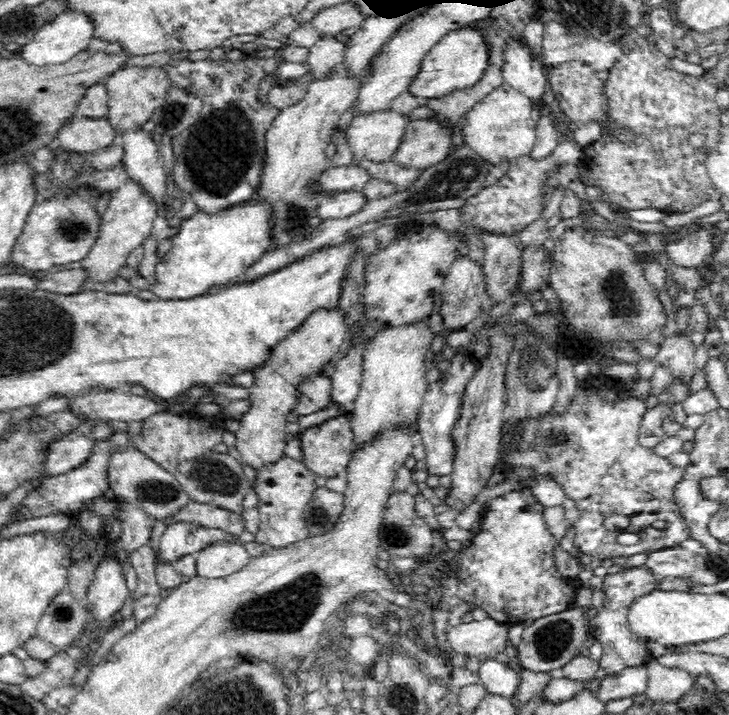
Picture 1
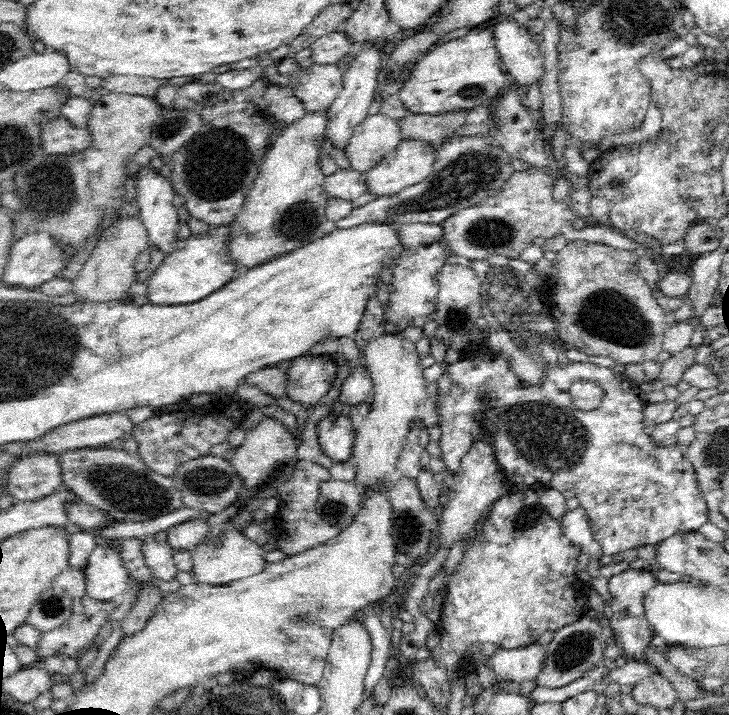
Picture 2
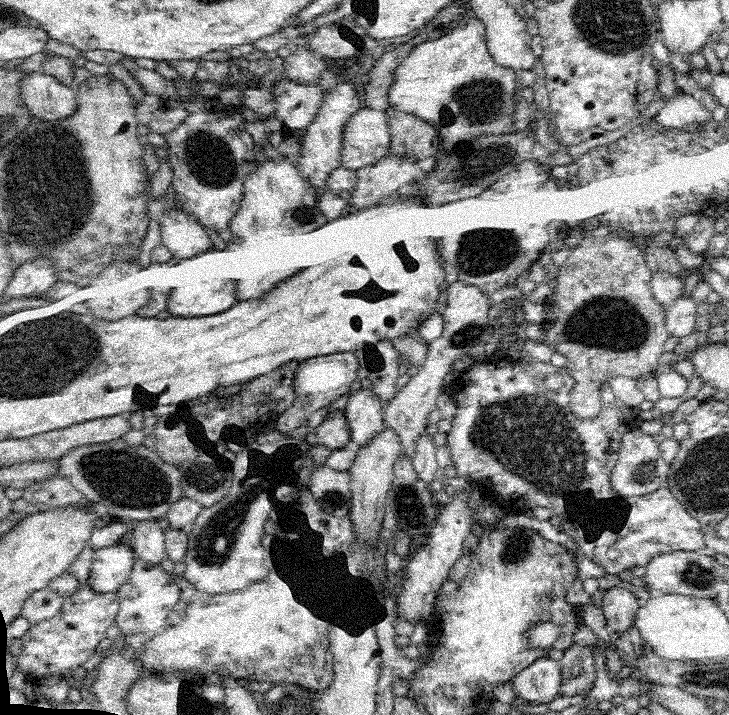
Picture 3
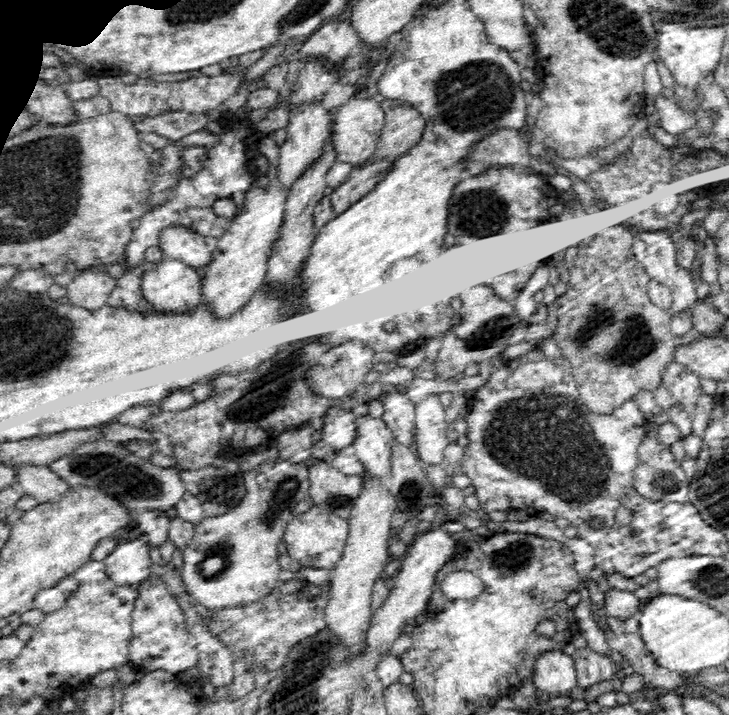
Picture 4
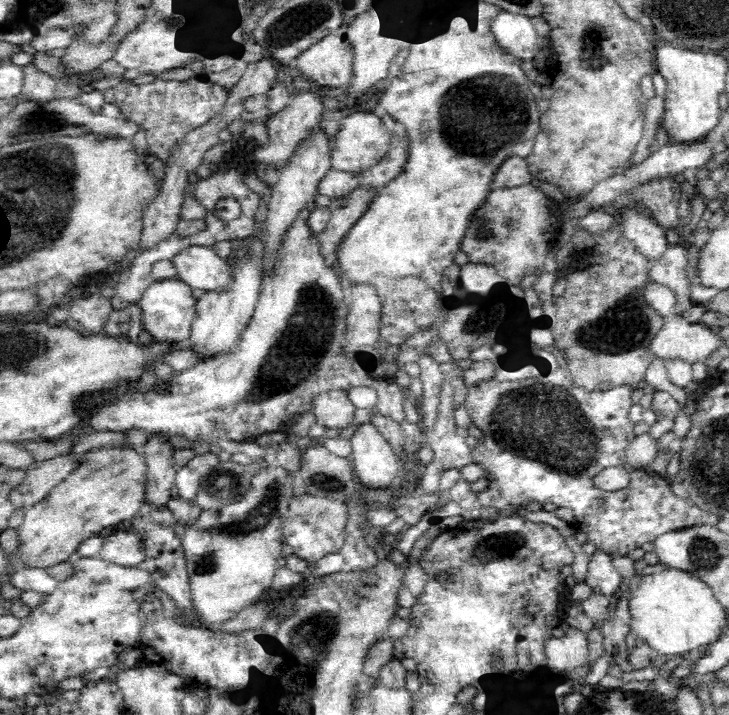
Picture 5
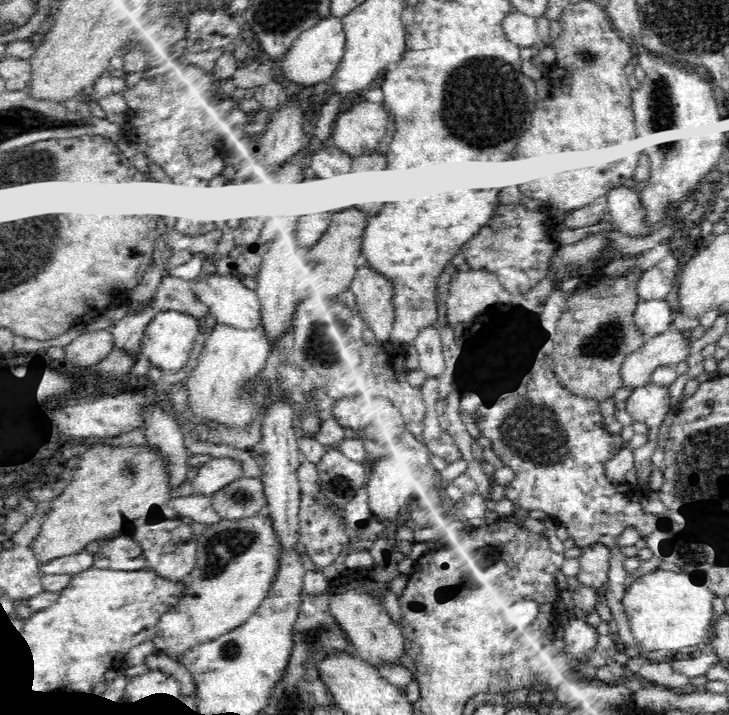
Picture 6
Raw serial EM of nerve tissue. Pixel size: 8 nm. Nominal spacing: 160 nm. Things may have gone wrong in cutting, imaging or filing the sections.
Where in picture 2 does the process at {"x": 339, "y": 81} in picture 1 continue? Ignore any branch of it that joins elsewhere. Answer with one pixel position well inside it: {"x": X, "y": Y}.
{"x": 286, "y": 211}

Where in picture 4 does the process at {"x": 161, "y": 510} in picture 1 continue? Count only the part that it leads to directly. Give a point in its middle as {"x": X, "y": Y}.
{"x": 138, "y": 485}

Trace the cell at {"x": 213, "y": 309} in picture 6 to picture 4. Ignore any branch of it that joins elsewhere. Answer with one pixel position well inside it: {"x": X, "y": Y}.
{"x": 176, "y": 243}

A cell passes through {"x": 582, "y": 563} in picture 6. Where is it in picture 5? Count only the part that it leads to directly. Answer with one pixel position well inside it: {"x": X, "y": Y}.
{"x": 603, "y": 578}

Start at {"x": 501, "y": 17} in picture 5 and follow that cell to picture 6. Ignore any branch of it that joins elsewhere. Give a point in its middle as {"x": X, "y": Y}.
{"x": 520, "y": 29}

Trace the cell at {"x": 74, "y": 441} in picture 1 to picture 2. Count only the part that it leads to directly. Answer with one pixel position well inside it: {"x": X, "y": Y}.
{"x": 41, "y": 474}

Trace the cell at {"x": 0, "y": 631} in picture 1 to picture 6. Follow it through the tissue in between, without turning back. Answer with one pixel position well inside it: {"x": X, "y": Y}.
{"x": 115, "y": 486}

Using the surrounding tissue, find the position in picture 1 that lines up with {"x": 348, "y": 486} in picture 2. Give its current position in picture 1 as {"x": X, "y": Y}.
{"x": 337, "y": 488}

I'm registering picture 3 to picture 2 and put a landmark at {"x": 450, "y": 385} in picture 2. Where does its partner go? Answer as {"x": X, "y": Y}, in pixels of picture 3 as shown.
{"x": 451, "y": 393}

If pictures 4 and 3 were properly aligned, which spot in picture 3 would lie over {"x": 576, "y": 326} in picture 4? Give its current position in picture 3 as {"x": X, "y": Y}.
{"x": 569, "y": 327}

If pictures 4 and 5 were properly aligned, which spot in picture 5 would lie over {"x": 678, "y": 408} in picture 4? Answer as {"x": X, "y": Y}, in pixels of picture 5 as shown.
{"x": 672, "y": 390}

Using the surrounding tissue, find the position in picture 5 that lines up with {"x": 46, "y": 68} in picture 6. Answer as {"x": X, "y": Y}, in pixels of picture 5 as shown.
{"x": 60, "y": 65}

